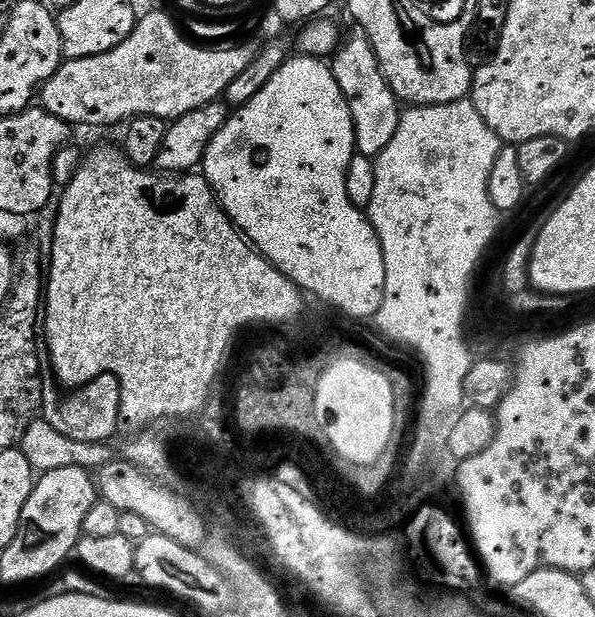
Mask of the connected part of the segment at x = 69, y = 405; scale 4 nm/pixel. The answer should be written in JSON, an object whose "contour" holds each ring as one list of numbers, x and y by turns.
{"contour":[[53,366,42,368,42,410,41,418,56,429,56,433,64,433,64,437,72,437,72,441,85,443,105,443,113,440,118,427,122,423,122,386,115,375,101,375,83,387,71,390,58,403,58,391]]}

